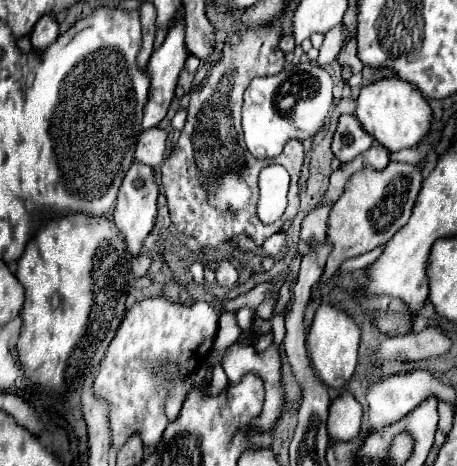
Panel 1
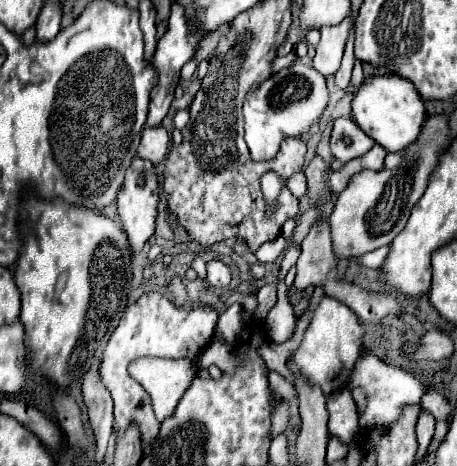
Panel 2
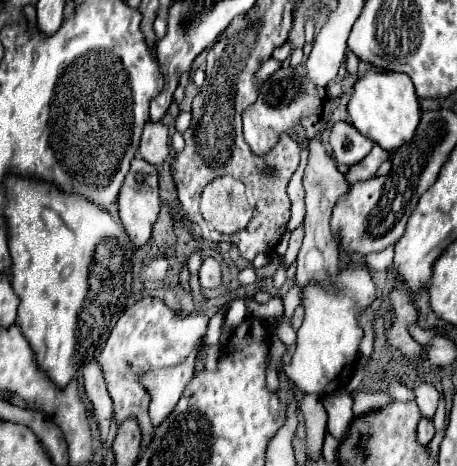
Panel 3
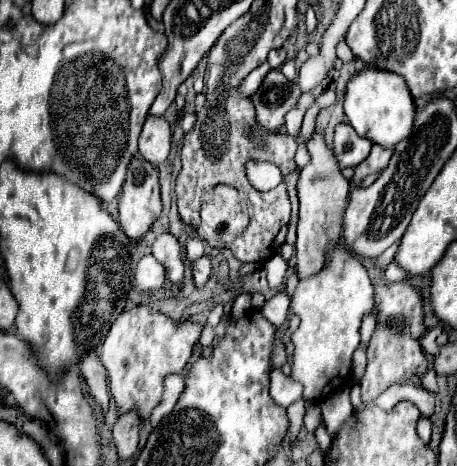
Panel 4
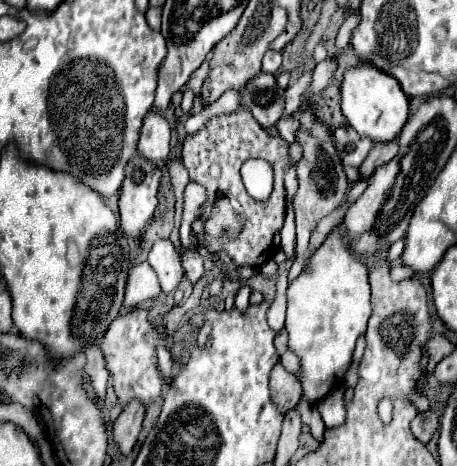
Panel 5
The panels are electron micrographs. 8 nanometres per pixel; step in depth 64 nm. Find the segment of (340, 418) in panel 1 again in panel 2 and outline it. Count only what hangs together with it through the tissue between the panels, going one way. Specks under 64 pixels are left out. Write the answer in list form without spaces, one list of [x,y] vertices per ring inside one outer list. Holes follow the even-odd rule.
[[[344,388],[344,390],[328,396],[326,408],[330,414],[330,420],[328,420],[330,434],[340,438],[344,444],[350,444],[360,432],[358,412],[356,412],[356,404],[352,400],[350,390]]]

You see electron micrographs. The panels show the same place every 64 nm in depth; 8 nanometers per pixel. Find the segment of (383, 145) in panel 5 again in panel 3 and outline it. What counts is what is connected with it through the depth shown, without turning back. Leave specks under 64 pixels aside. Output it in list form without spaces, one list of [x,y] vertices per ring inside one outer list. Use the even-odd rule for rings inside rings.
[[[374,144],[372,152],[370,152],[360,164],[354,164],[354,166],[348,170],[348,174],[346,174],[348,184],[356,184],[356,182],[360,182],[360,180],[372,178],[372,176],[376,174],[376,170],[380,168],[380,164],[386,162],[388,158],[390,158],[390,154],[388,154],[386,150],[382,150],[378,144]]]

